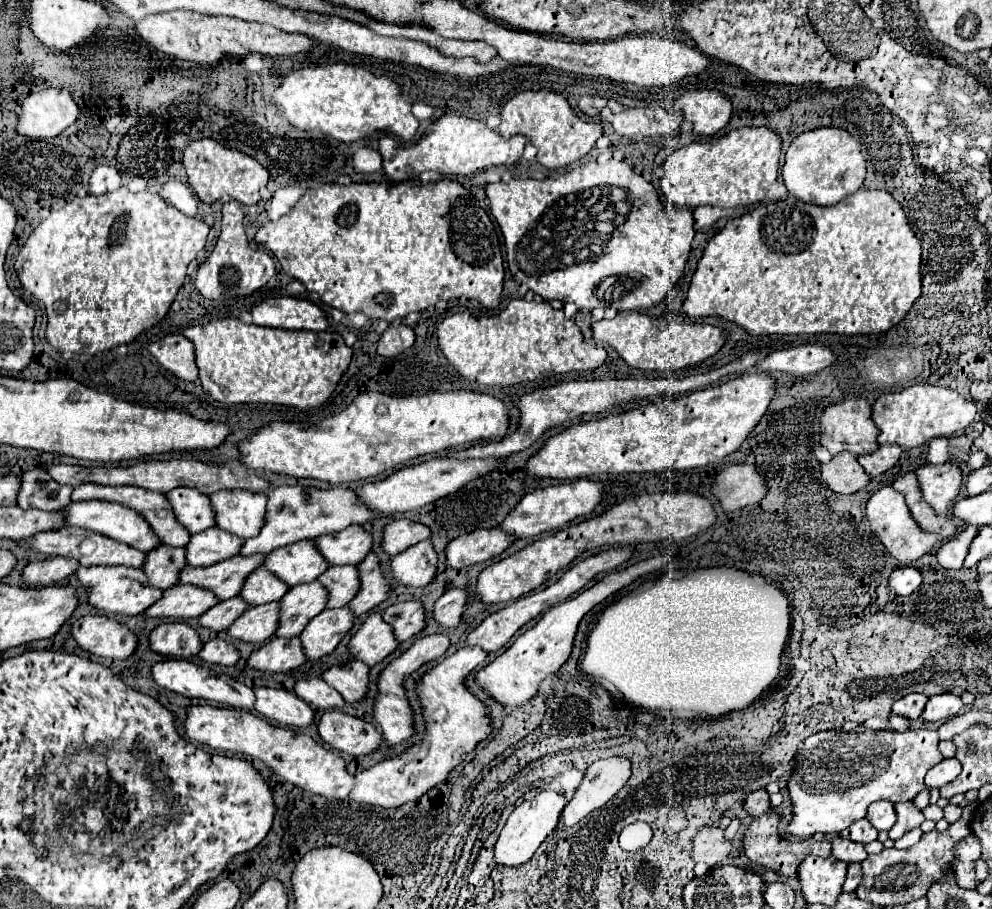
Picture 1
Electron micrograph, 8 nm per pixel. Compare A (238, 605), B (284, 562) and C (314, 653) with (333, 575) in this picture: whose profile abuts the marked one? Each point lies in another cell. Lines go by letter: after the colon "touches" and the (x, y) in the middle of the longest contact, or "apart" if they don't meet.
A: apart
B: touches (323, 573)
C: touches (337, 607)

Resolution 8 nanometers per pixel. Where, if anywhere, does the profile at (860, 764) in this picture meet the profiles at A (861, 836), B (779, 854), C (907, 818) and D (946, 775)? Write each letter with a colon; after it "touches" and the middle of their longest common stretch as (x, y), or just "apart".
A: touches (851, 823)
B: touches (797, 839)
C: touches (903, 801)
D: touches (928, 771)

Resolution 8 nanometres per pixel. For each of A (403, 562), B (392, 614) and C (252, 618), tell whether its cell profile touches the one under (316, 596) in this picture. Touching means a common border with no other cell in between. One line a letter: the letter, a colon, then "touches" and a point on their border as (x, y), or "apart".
A: apart
B: apart
C: touches (279, 617)

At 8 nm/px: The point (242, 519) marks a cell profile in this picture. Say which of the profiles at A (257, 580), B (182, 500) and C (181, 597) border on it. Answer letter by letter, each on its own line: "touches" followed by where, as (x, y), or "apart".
A: apart
B: touches (213, 508)
C: apart

